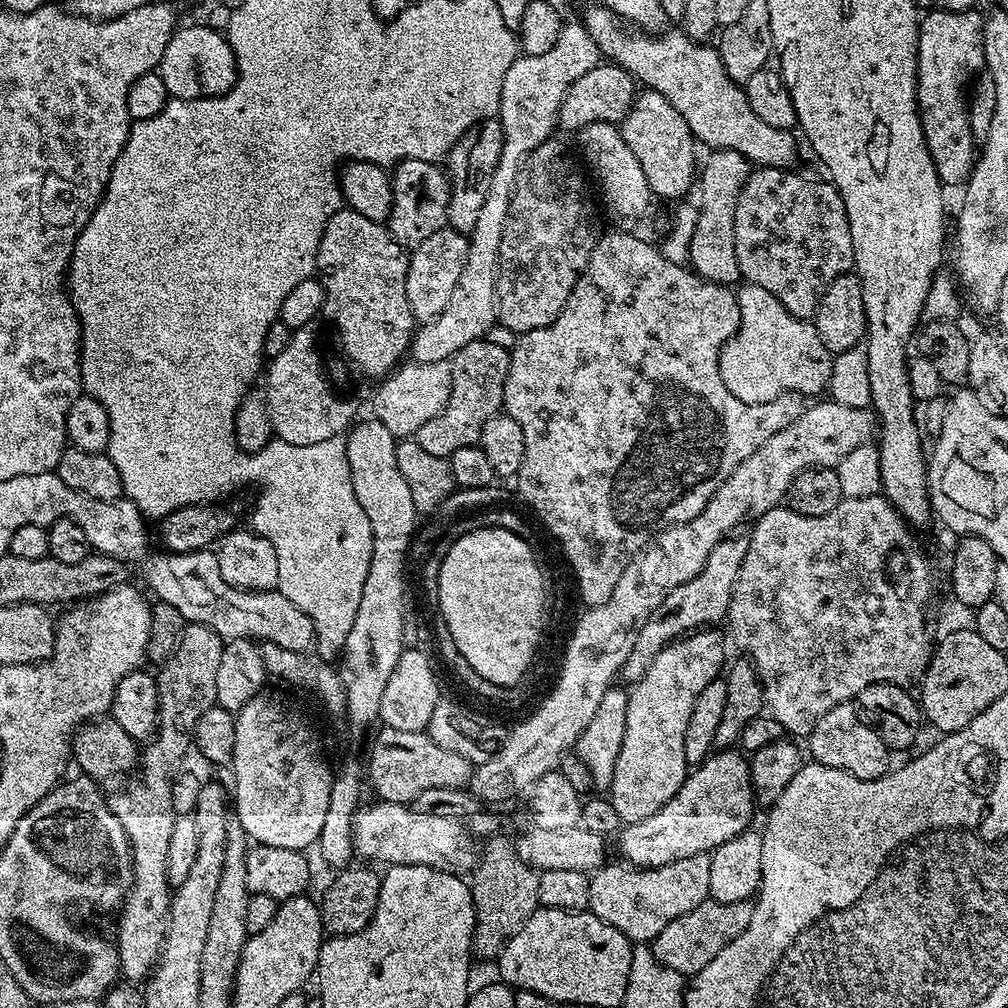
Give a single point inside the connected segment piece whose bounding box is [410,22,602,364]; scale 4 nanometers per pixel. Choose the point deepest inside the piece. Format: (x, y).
(535, 85)

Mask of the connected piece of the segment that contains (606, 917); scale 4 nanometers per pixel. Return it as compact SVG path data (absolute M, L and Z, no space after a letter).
M701 854L675 860L666 866L641 867L639 870L635 867L632 867L633 869L623 868L622 865L611 864L611 862L605 863L595 869L588 877L590 902L587 911L594 913L598 918L602 918L607 924L622 930L633 942L655 941L656 936L662 934L662 930L666 930L666 926L670 926L670 922L682 918L682 914L690 914L690 910L694 910L702 901L709 899L711 861L711 855Z

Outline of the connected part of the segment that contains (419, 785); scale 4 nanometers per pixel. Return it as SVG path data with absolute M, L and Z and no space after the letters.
M385 727L379 731L372 744L372 753L366 757L366 780L372 783L383 803L408 806L422 790L435 787L460 790L471 780L474 765L460 754L442 750L442 746L428 737L427 731L407 732Z

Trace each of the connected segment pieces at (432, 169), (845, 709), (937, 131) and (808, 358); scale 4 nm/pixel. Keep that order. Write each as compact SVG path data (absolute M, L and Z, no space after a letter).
M402 159L391 169L392 209L386 227L401 248L417 248L430 234L438 234L448 223L448 180L439 163Z
M852 702L834 706L834 710L826 710L826 714L822 714L822 718L818 718L812 727L812 733L806 737L806 748L810 756L812 751L811 759L815 763L854 774L854 778L880 780L890 771L888 745L869 724L862 722L860 713Z
M939 10L920 20L920 49L916 55L916 99L920 106L920 121L932 160L939 170L941 183L963 185L972 173L974 157L978 152L977 137L972 134L968 117L969 97L966 93L984 68L983 18L976 10L949 12Z
M744 282L735 289L735 294L740 311L740 324L720 351L720 373L726 390L730 390L734 398L747 404L765 404L784 392L799 392L801 396L811 398L815 392L820 392L823 388L825 391L832 378L834 356L826 350L822 338L818 338L815 323L791 316L786 306L782 306L782 302L778 302L778 298L770 294L770 290L762 290L762 286Z

